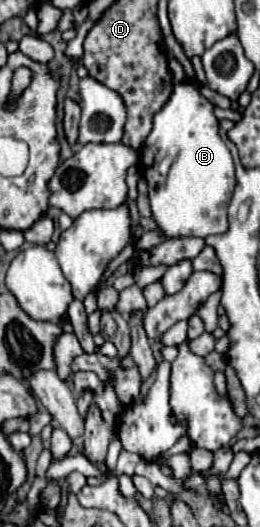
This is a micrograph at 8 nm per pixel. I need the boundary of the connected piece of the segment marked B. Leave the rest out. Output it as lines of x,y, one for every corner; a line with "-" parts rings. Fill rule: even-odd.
184,81
174,85
174,91
162,111
154,115
154,127
140,151
140,167
148,181
152,215
168,237
208,237
212,233
224,233
228,227
226,209
234,191
234,163
228,147
218,135
218,119
212,109
214,105
200,95
194,83

